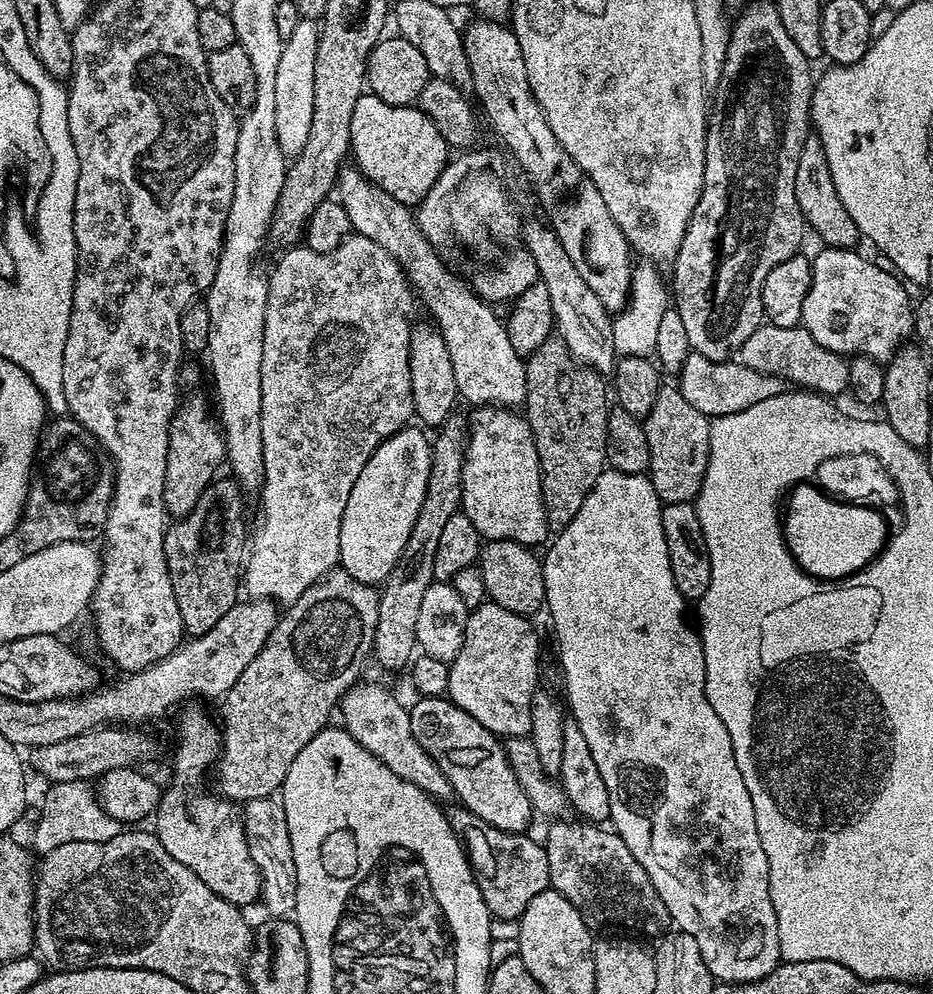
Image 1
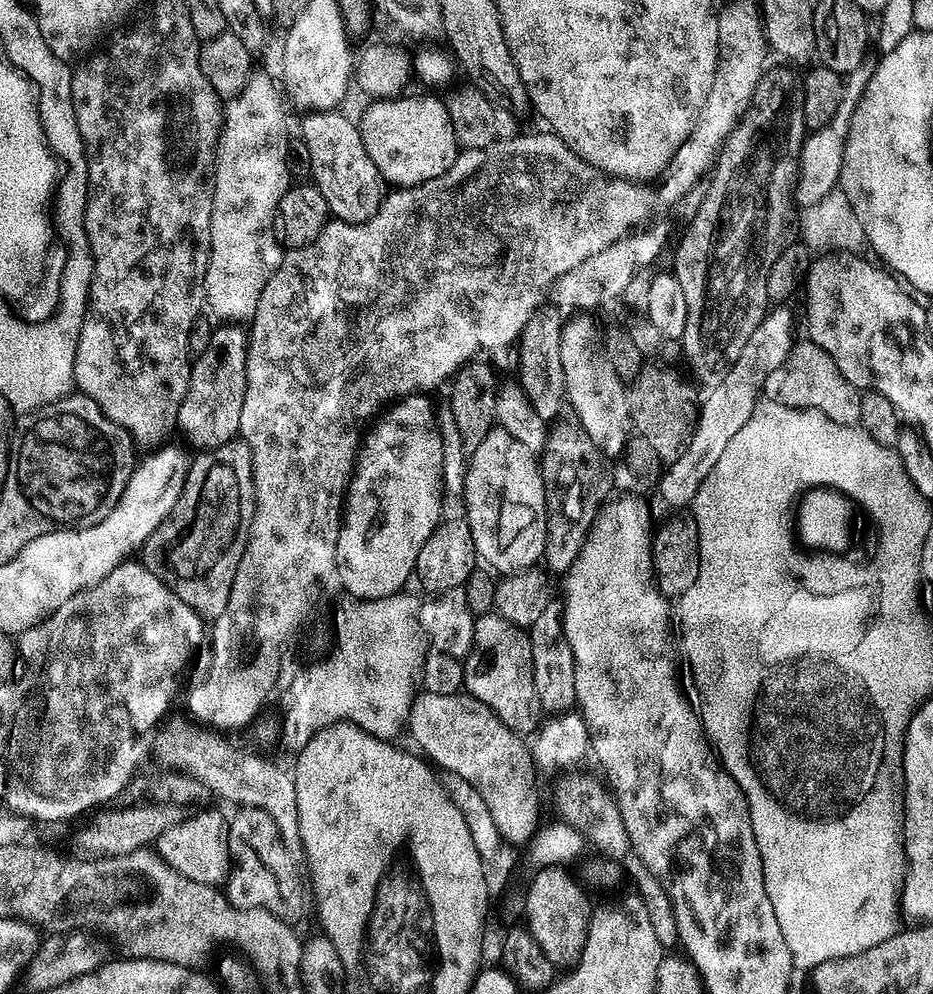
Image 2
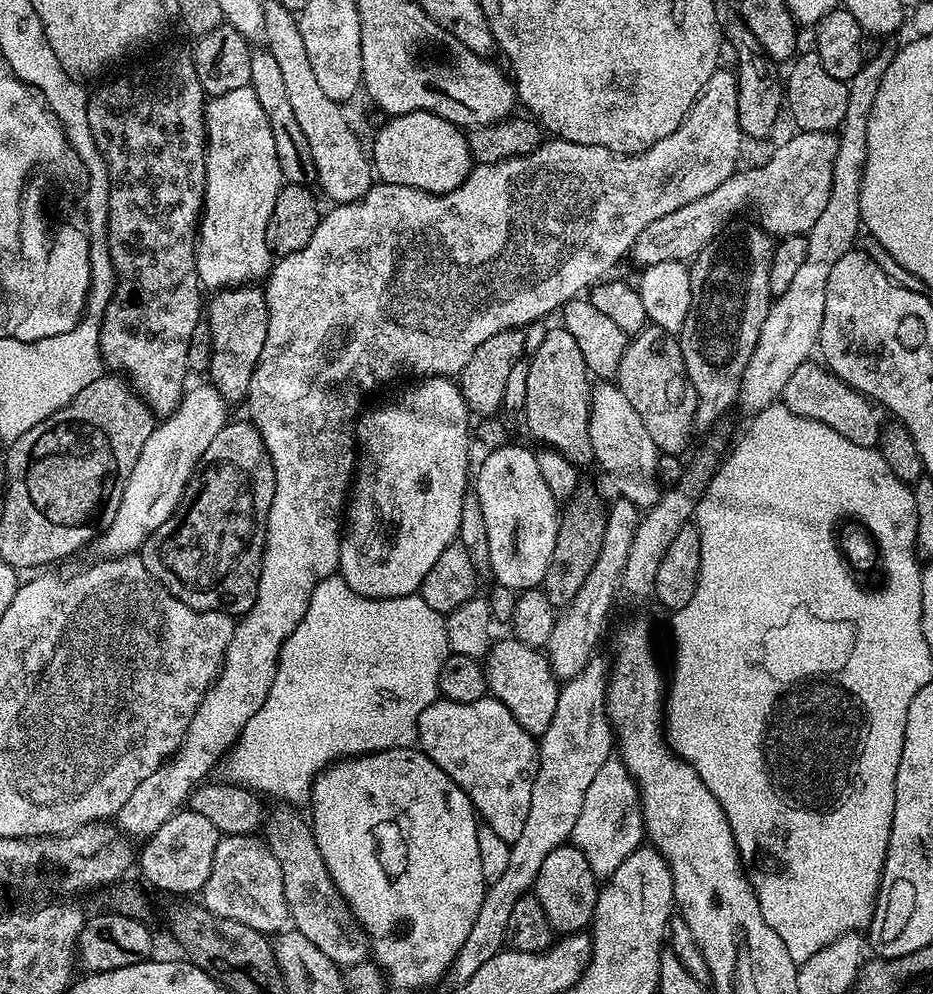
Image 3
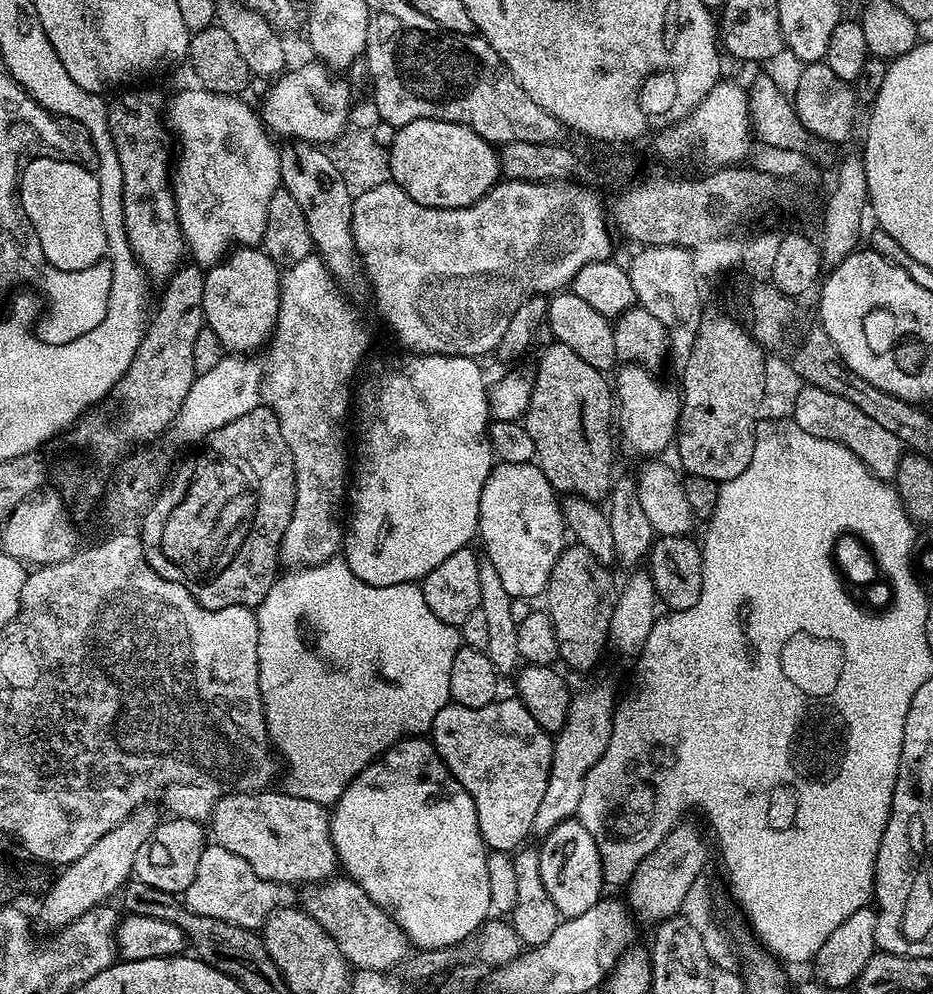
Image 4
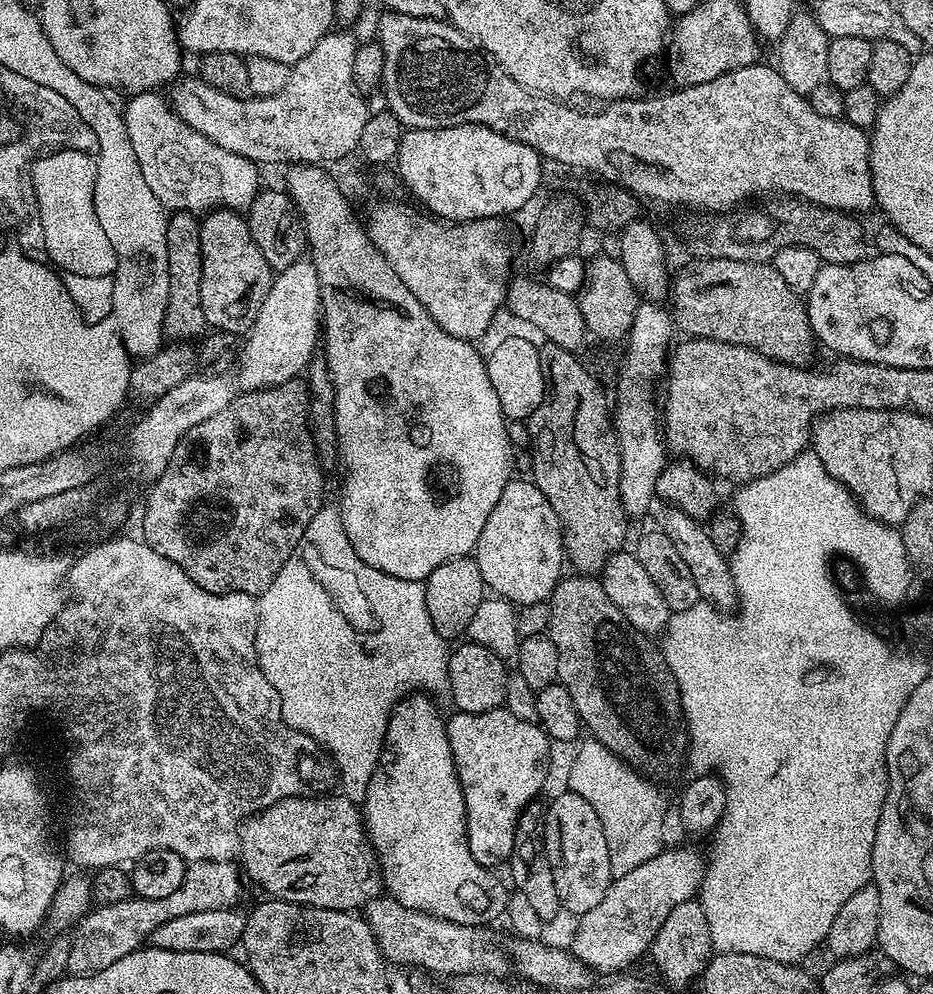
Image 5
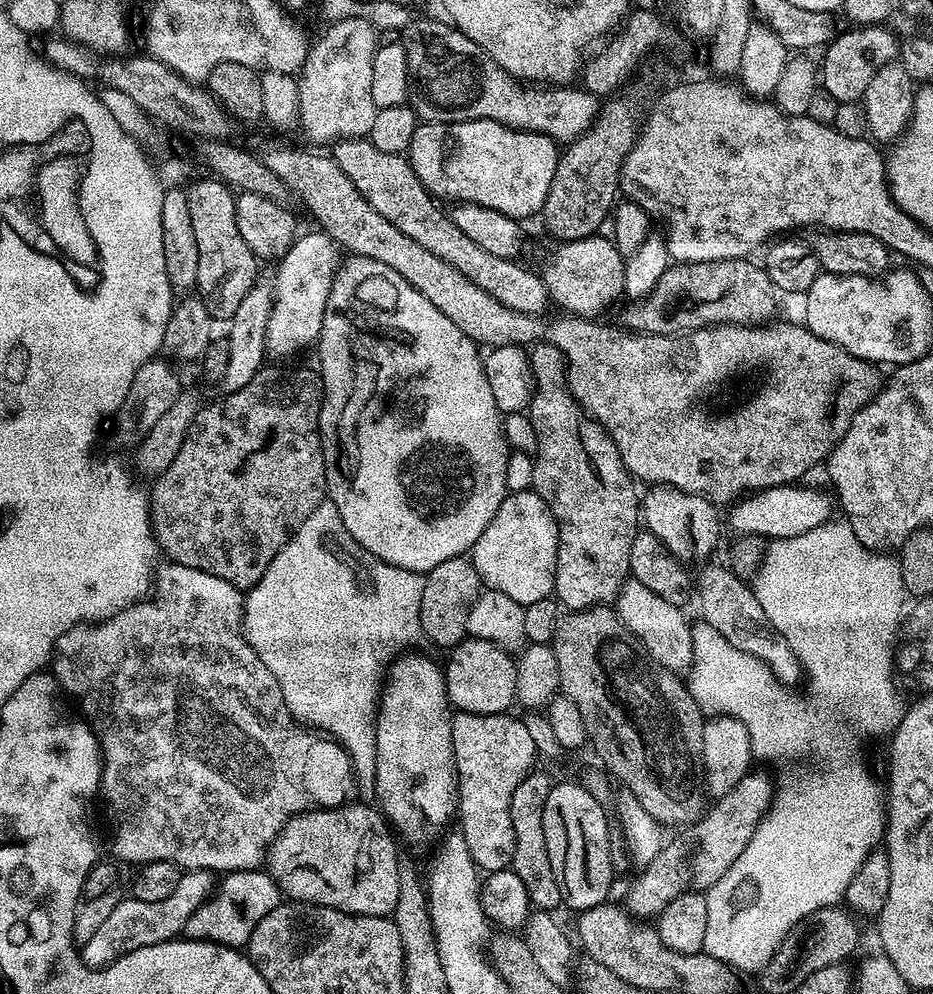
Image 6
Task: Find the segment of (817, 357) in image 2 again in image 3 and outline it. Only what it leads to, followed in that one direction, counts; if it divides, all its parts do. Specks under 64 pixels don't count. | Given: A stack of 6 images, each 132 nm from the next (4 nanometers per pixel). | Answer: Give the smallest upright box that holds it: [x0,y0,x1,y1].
[782,362,882,448]

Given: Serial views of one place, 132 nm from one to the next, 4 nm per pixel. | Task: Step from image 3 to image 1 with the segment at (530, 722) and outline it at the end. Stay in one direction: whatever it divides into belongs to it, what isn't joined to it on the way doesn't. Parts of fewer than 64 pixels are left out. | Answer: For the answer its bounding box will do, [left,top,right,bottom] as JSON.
[447,602,540,736]

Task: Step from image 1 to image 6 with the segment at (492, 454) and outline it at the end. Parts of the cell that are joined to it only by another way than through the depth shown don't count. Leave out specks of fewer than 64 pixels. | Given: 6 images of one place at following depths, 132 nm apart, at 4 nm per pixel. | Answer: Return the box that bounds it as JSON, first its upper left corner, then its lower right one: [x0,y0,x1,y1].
[470,490,560,606]

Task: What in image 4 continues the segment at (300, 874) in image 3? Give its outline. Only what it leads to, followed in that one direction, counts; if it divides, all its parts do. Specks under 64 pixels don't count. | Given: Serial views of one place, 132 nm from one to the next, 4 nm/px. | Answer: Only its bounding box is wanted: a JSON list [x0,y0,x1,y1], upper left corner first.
[299,874,410,973]

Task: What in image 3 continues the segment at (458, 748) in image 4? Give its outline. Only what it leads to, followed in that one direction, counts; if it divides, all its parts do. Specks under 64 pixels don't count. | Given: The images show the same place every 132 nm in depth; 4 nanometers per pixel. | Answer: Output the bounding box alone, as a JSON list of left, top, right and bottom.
[416,698,538,845]

